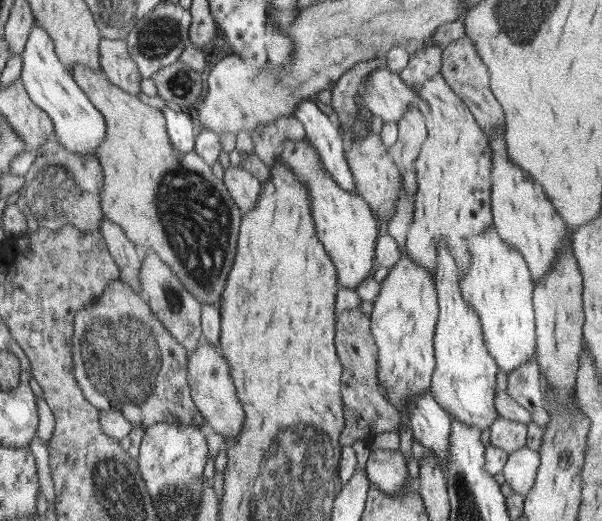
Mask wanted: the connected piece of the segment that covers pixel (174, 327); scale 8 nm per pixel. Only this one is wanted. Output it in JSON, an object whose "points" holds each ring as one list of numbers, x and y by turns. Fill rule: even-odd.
{"points":[[154,250,140,251,143,258,143,264,139,278,143,292,147,297,147,304,155,316,166,326,168,333,187,348,187,351,194,352,196,346,201,342,201,312,203,306,197,302,194,296,185,290,179,282,177,275,171,272,171,269,164,264]]}

